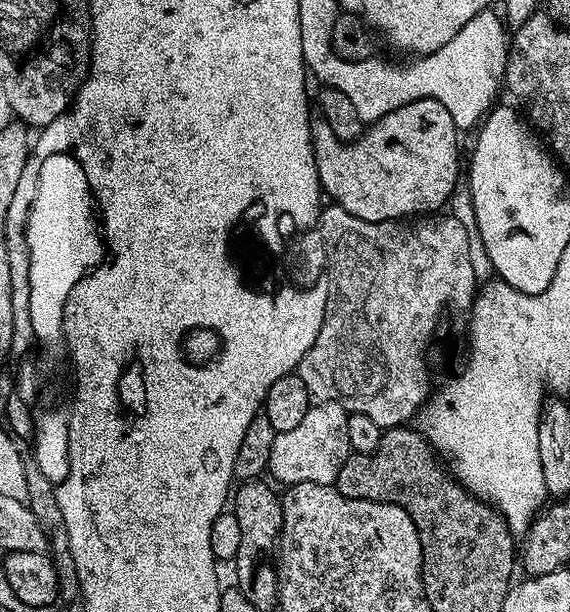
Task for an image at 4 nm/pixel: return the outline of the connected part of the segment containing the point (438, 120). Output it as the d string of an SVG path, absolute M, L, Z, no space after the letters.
M423 98L391 110L350 141L340 140L320 114L310 115L309 125L322 193L347 214L367 222L403 220L436 213L454 199L463 160L457 157L459 129L442 102Z

